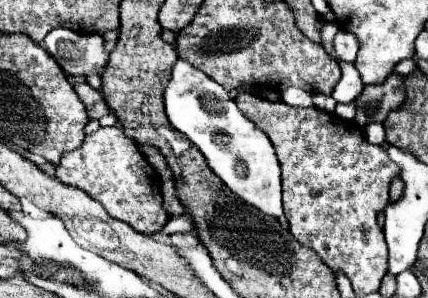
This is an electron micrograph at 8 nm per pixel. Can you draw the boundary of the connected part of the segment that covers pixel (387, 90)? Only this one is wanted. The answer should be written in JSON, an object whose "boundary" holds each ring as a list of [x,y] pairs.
{"boundary":[[[391,74],[379,86],[365,86],[361,96],[355,98],[355,106],[357,106],[355,122],[361,128],[371,122],[383,122],[391,110],[395,110],[407,100],[405,78],[407,76]]]}

